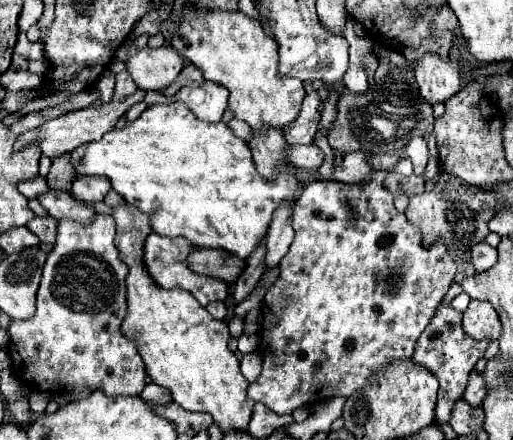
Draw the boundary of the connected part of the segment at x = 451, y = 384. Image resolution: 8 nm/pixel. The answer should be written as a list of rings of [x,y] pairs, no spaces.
[[[440,304],[436,308],[434,318],[430,320],[428,328],[424,328],[424,332],[420,334],[420,340],[416,342],[416,348],[414,348],[414,354],[412,354],[414,362],[428,368],[440,380],[438,404],[436,404],[436,424],[448,422],[454,402],[460,400],[462,394],[464,394],[468,374],[472,372],[478,358],[484,356],[488,344],[490,344],[490,340],[474,340],[462,330],[462,312],[454,310],[448,304]]]

